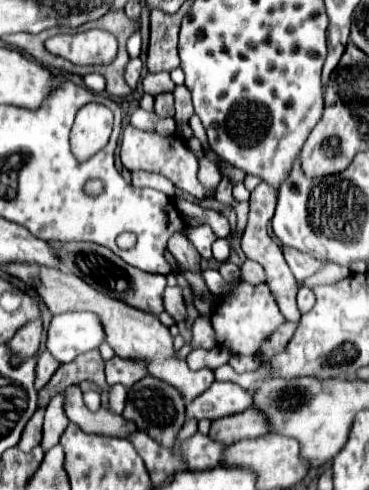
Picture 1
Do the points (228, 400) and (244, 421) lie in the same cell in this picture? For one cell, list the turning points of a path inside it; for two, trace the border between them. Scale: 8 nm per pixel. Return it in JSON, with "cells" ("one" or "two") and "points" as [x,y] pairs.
{"cells":"two","points":[[211,421],[218,420],[219,418],[224,418],[225,416],[239,414],[239,412],[244,412],[245,410],[247,410],[247,408],[252,407]]}

